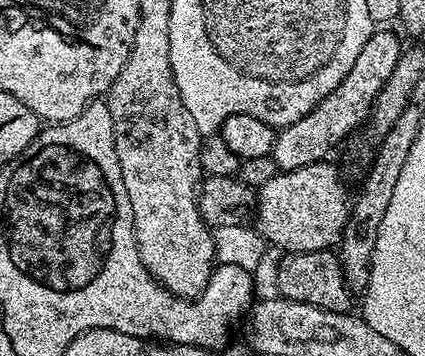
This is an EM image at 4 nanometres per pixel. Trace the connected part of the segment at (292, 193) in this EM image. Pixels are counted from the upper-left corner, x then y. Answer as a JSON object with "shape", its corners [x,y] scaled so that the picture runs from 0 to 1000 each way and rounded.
{"shape":[[[776,455],[704,466],[704,478],[654,480],[633,511],[600,539],[600,643],[626,688],[664,697],[664,711],[760,708],[800,688],[802,660],[821,621],[826,539],[802,497],[802,483]]]}

